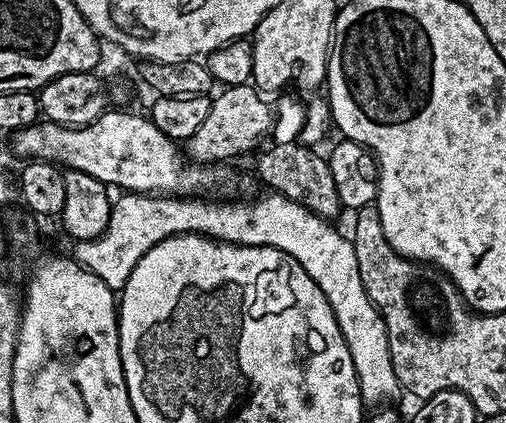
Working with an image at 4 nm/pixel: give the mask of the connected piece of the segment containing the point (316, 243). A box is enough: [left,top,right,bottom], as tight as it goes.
[74,194,402,406]

